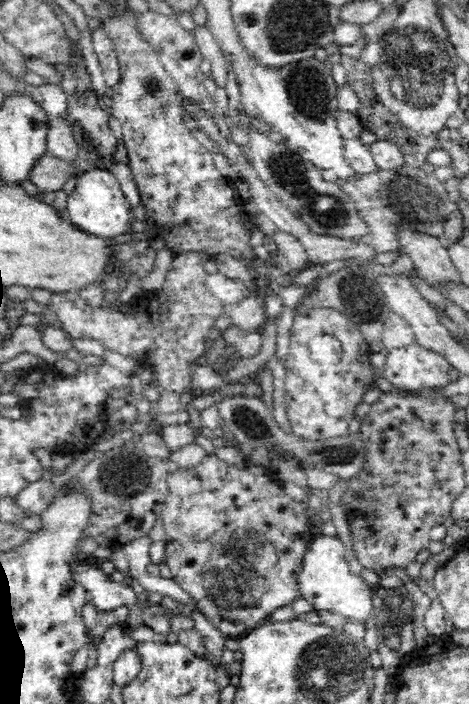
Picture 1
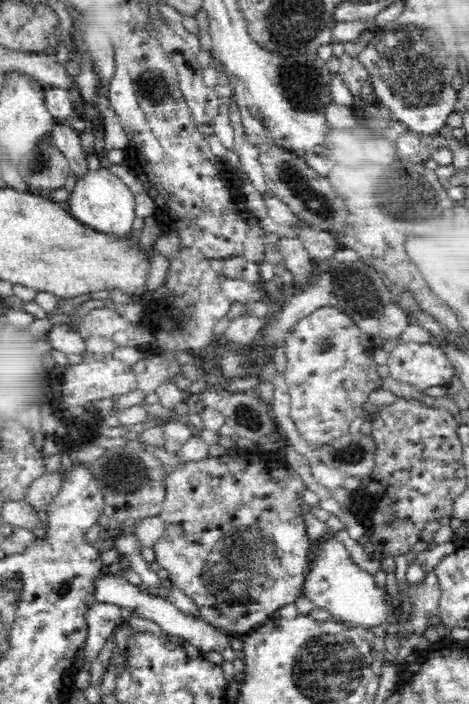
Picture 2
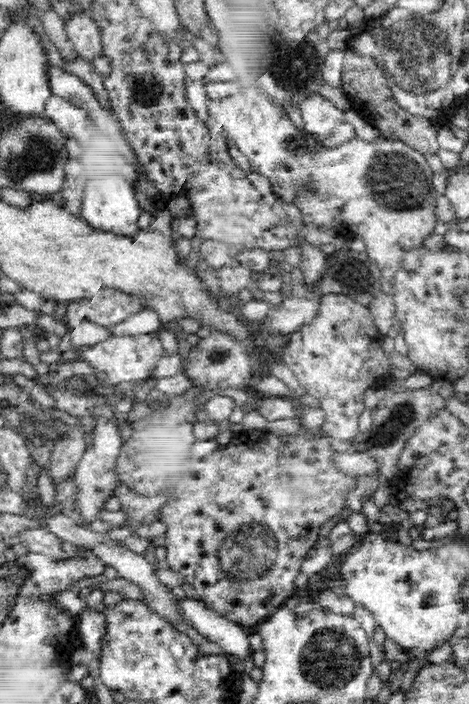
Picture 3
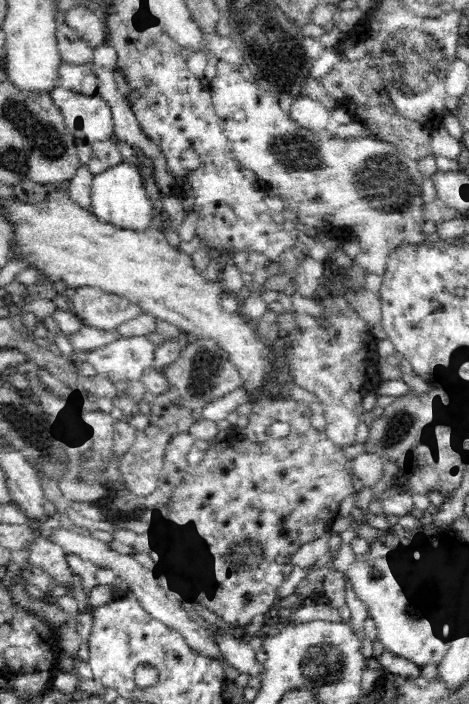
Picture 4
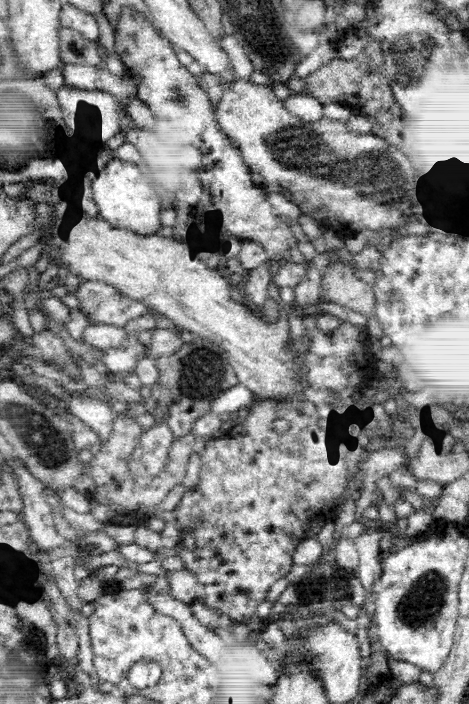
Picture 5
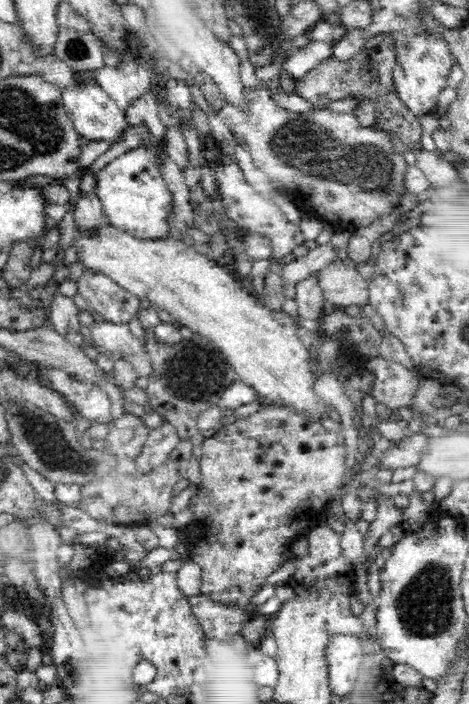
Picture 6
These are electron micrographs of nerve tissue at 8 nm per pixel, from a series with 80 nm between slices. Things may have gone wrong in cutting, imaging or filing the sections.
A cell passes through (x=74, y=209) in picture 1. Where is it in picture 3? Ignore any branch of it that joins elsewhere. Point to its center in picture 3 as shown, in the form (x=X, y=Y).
(x=110, y=205)

